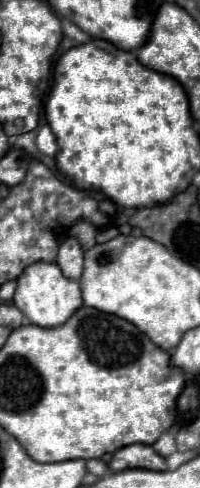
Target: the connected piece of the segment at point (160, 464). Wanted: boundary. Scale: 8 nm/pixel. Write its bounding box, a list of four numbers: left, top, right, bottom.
[109,445,167,471]

